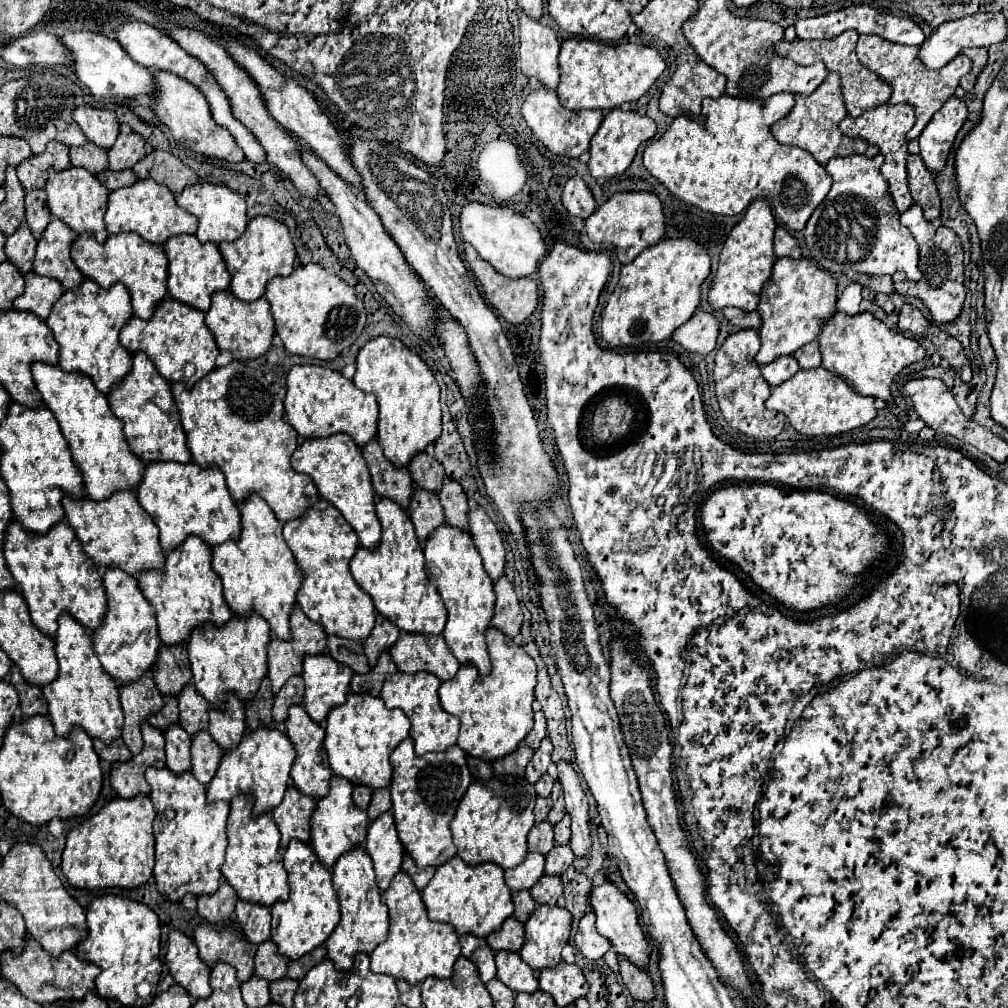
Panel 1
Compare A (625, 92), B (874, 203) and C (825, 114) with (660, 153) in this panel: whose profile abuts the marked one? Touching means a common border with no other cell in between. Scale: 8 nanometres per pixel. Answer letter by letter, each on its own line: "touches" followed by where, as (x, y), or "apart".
A: apart
B: touches (823, 199)
C: touches (790, 144)

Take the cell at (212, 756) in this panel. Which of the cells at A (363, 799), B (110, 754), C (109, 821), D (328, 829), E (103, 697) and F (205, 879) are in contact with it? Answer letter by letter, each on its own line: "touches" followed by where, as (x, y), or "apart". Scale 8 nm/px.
A: apart
B: apart
C: apart
D: apart
E: apart
F: touches (197, 779)

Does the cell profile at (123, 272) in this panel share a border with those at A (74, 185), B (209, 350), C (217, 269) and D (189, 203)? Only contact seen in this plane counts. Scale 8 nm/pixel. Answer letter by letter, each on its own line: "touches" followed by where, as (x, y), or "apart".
A: touches (95, 238)
B: touches (153, 313)
C: touches (167, 270)
D: apart

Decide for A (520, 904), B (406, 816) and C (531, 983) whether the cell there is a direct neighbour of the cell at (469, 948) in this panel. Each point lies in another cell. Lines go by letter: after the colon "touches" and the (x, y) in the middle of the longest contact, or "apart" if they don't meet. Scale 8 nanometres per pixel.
A: apart
B: apart
C: touches (495, 964)

